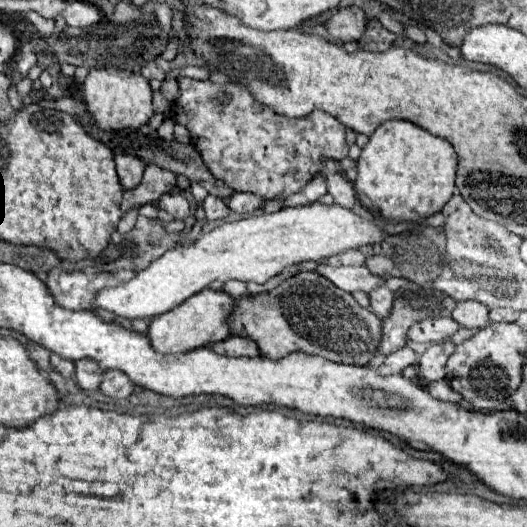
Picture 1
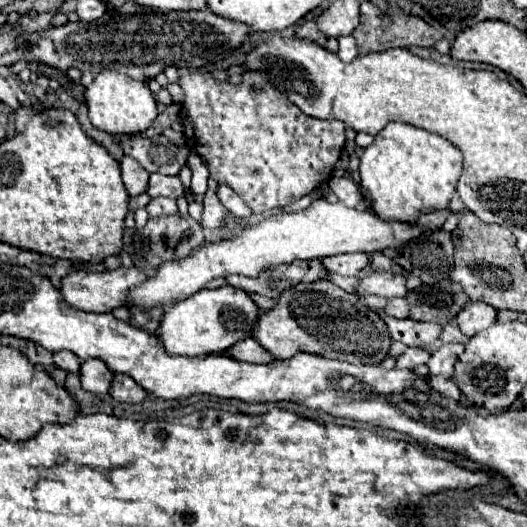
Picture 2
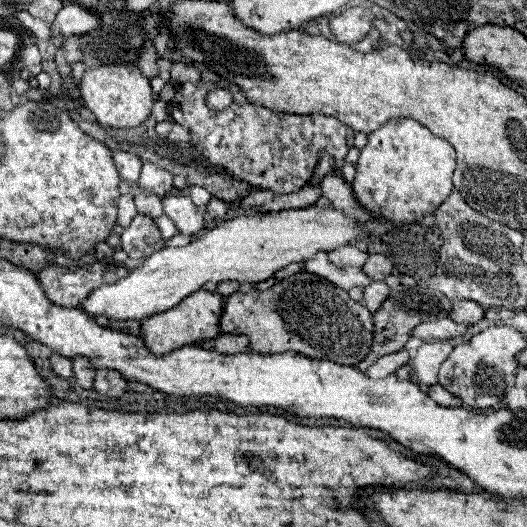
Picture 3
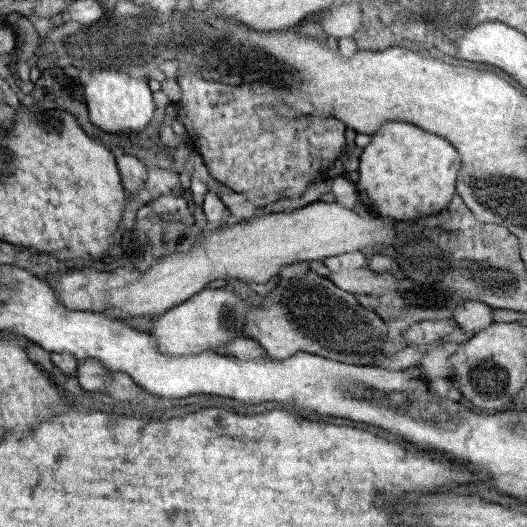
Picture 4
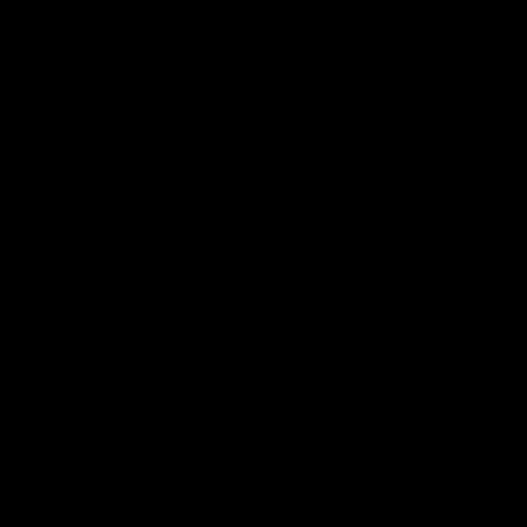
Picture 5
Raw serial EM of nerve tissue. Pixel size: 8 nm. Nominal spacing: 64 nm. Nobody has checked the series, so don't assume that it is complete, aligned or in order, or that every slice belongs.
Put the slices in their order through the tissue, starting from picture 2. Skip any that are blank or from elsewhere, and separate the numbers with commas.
2, 4, 1, 3

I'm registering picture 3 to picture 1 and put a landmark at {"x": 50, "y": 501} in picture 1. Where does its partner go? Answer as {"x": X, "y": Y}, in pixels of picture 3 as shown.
{"x": 50, "y": 501}

